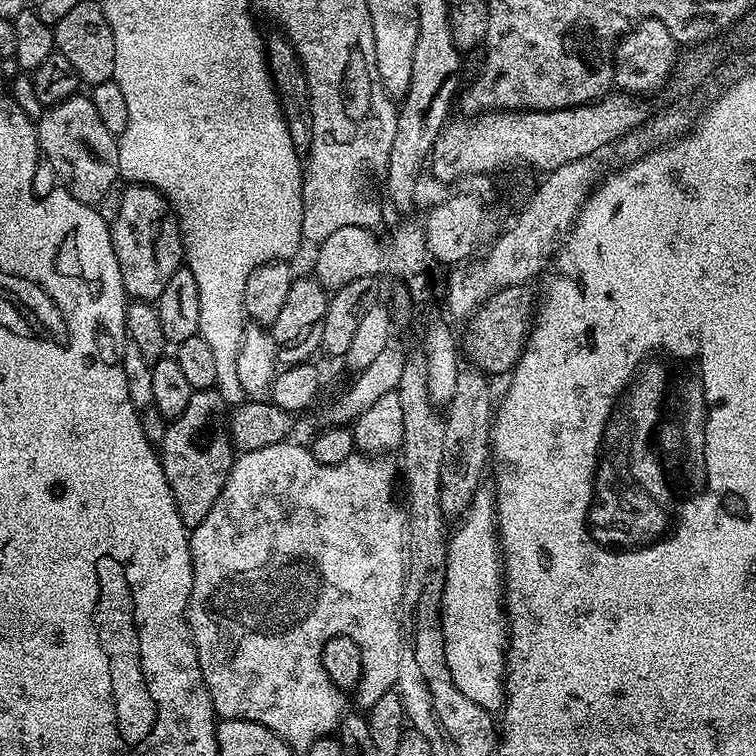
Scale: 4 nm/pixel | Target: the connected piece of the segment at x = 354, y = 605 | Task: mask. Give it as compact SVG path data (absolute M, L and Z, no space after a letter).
M288 440L278 442L274 446L262 446L262 450L250 450L249 452L240 452L233 459L232 469L226 478L226 486L222 486L222 494L218 494L218 502L214 502L214 506L210 509L210 514L206 514L206 518L202 518L202 522L197 528L191 529L190 532L190 554L192 555L192 569L194 570L194 582L190 590L190 602L188 603L187 622L192 631L192 641L196 647L198 654L198 662L202 670L202 678L208 687L208 693L212 699L212 705L220 720L245 720L246 722L254 722L266 726L278 738L282 738L289 746L297 750L306 750L318 738L323 736L331 736L340 727L340 721L346 715L344 709L345 693L334 682L330 682L330 678L326 674L326 670L322 666L322 646L326 646L326 642L330 642L330 638L335 636L345 636L346 638L354 638L354 642L358 642L358 646L362 650L362 678L360 683L354 689L356 700L361 704L364 710L374 706L374 702L378 702L378 698L382 698L382 694L393 691L396 687L396 679L398 678L398 662L402 659L402 625L400 623L400 603L402 602L402 594L404 593L404 565L406 563L406 549L408 546L408 530L406 527L406 512L403 507L396 505L396 496L392 493L392 479L397 479L398 464L392 461L387 455L369 456L367 454L354 454L350 458L346 458L346 462L338 462L334 466L326 466L322 462L318 462L318 458L314 458L311 447L300 444L292 444Z

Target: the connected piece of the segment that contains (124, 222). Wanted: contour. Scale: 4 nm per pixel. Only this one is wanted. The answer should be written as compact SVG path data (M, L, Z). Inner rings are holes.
M134 184L125 189L120 192L118 218L114 218L110 226L114 254L118 258L118 270L122 274L122 286L132 300L155 302L159 300L162 290L166 290L166 282L174 278L184 260L184 238L180 235L180 222L168 199L157 188L150 188L147 184Z

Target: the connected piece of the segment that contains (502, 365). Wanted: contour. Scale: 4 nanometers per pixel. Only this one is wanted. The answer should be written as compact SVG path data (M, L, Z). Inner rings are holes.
M523 284L501 288L489 296L470 317L472 329L468 332L468 352L473 356L475 367L493 377L511 373L524 351L524 341L530 331L530 317L534 312L534 299Z

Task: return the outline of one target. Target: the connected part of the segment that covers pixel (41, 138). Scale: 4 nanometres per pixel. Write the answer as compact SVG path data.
M77 94L45 107L35 125L39 151L48 155L53 170L64 179L61 180L63 187L74 198L78 198L78 202L99 205L100 199L117 187L120 146L117 137L112 136L110 130L106 130L106 125L99 120L91 95Z

